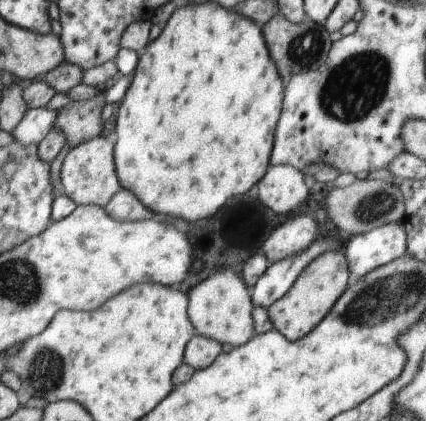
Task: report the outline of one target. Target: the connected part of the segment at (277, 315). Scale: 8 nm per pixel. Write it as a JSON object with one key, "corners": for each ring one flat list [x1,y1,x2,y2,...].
{"corners":[[327,250,317,256,298,275,291,289,278,299,269,309,268,316,274,329,289,341,297,341,306,336,325,318,350,284,350,271,346,255,336,250]]}

